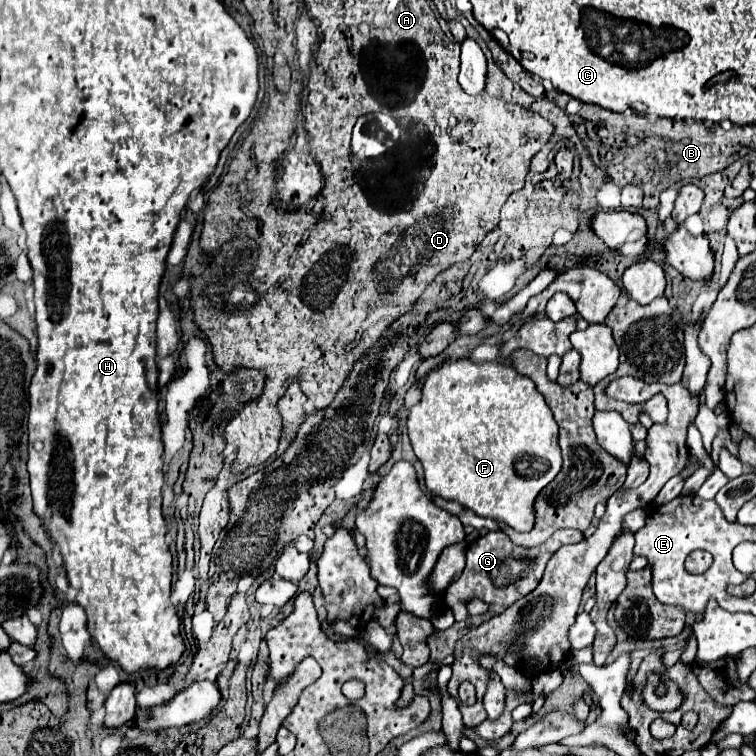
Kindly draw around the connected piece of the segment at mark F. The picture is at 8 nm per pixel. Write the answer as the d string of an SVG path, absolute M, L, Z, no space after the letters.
M465 358L455 360L455 362L445 362L441 364L437 370L429 372L423 386L421 386L421 402L415 404L409 410L407 416L407 432L409 432L409 440L413 446L415 456L421 460L423 470L425 470L425 484L427 490L435 496L441 496L445 500L455 500L461 506L473 510L475 514L483 516L483 518L493 518L499 522L505 522L507 526L511 526L517 532L529 532L533 528L533 520L535 520L535 498L539 496L539 492L559 474L561 470L561 450L557 444L557 422L553 420L551 408L545 404L543 396L539 394L535 382L523 374L519 374L515 368L499 364L499 362L485 362L485 364L473 364Z

